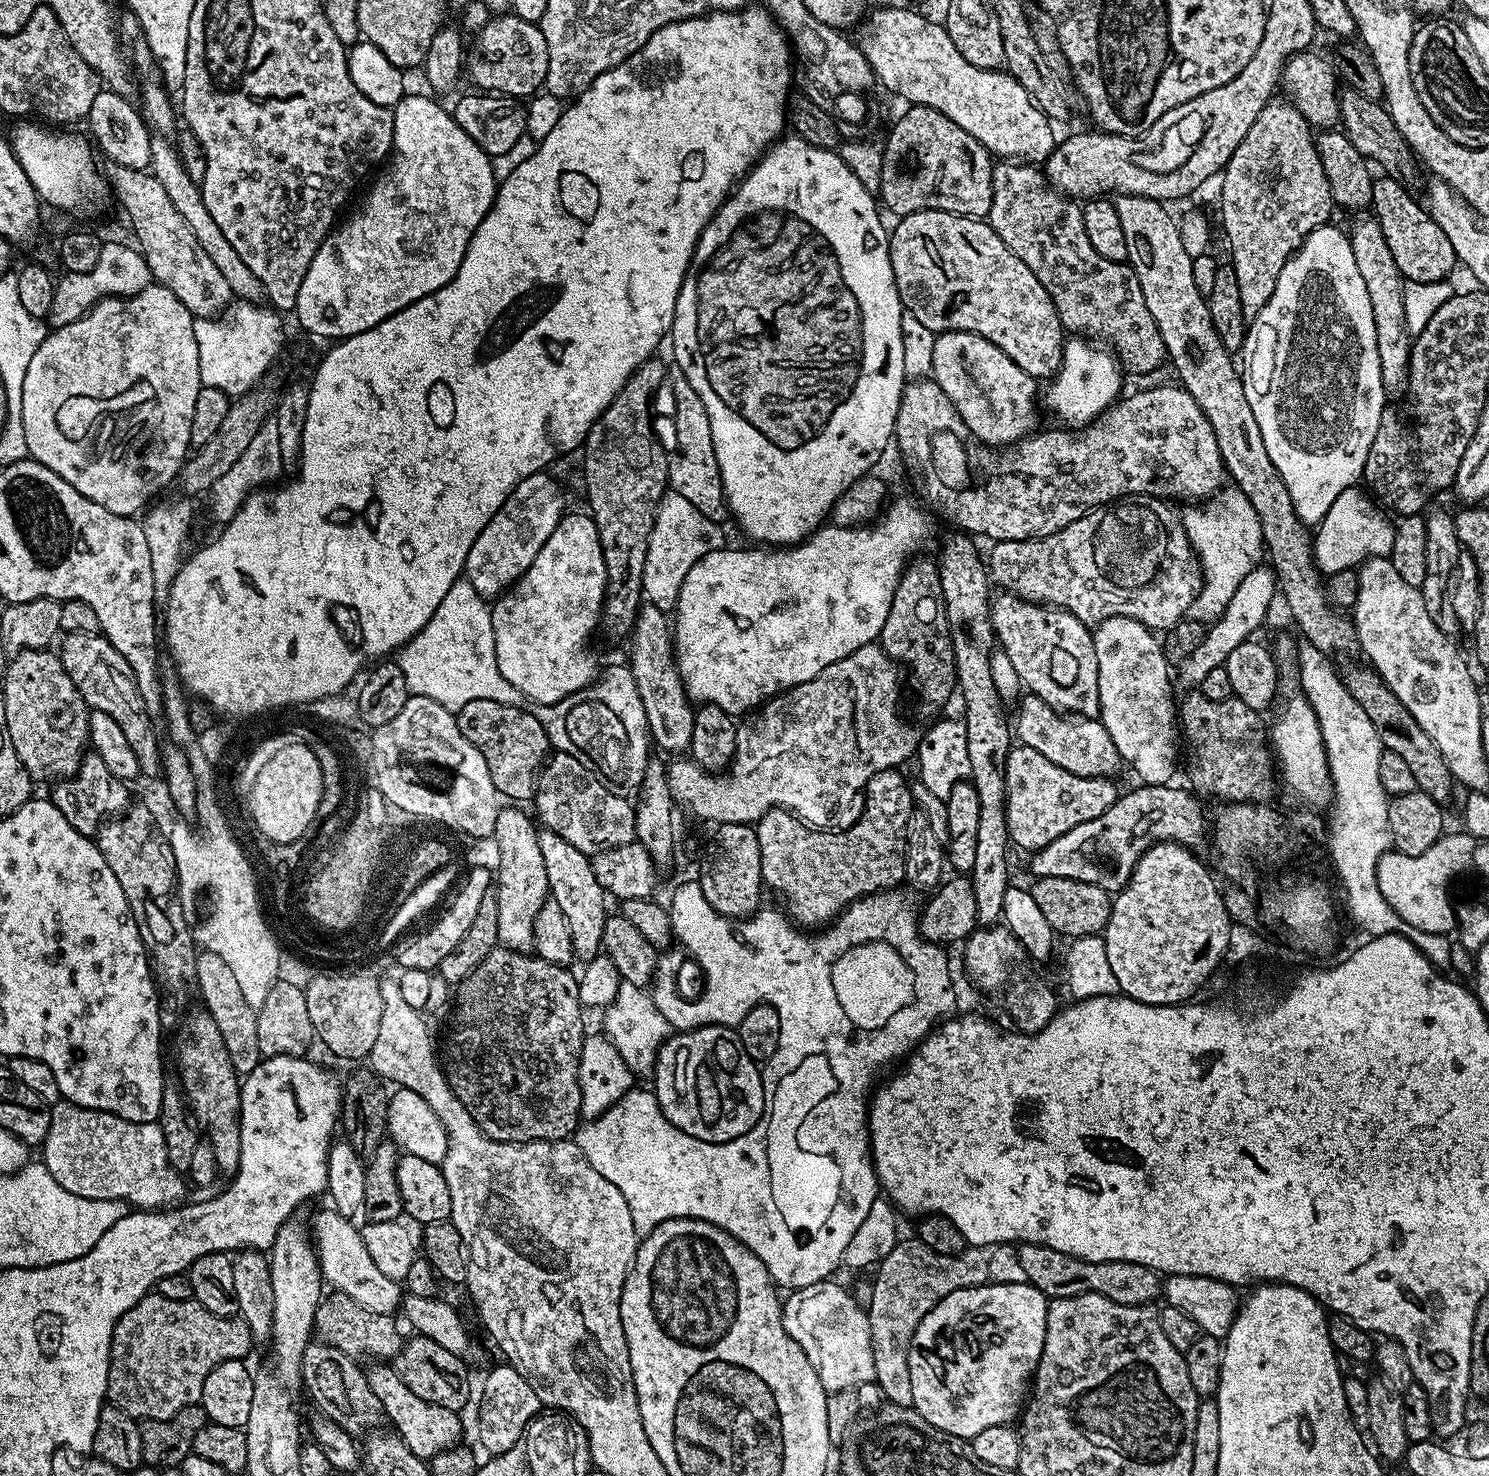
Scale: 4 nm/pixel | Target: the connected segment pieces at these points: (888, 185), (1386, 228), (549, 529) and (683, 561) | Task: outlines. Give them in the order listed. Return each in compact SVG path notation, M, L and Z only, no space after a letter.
M912 106L909 112L897 122L883 141L884 157L882 158L882 182L879 199L884 199L883 207L893 212L893 217L909 216L929 208L939 212L949 212L955 216L987 217L992 201L992 169L993 157L962 126L950 122L946 114L933 108Z
M1387 174L1377 175L1372 181L1370 208L1382 226L1382 234L1386 234L1386 246L1390 246L1390 254L1394 254L1394 262L1398 262L1405 281L1425 284L1448 280L1452 267L1458 264L1454 246L1450 246L1450 238L1442 234L1442 226L1434 222L1427 207L1421 201L1419 204L1408 191L1399 180Z
M547 471L535 472L530 478L518 482L506 502L490 518L486 530L478 534L478 542L470 546L470 554L464 563L463 575L485 598L496 598L508 591L528 569L530 562L538 558L538 550L546 546L546 538L554 534L554 526L566 515L564 492Z
M665 491L659 510L656 511L656 524L651 530L647 544L646 567L643 570L643 597L647 603L658 606L665 613L673 611L678 591L686 574L690 572L690 567L706 554L725 547L724 530L677 492Z

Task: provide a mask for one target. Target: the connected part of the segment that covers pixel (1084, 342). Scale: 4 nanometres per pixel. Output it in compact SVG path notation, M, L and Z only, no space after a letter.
M1068 338L1064 341L1064 361L1060 363L1052 384L1043 389L1042 404L1056 412L1061 425L1079 430L1092 423L1116 404L1120 392L1121 365L1107 347L1095 348L1095 343L1084 338Z

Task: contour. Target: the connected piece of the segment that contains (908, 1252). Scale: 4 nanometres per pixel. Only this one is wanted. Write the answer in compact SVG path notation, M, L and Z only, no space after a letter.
M901 1239L890 1254L875 1269L871 1277L873 1297L866 1306L870 1322L870 1338L874 1346L875 1382L883 1392L883 1399L889 1404L903 1408L912 1407L914 1386L910 1386L910 1362L908 1351L914 1330L946 1294L954 1290L966 1290L989 1283L989 1253L975 1246L965 1247L957 1256L934 1254L919 1239Z

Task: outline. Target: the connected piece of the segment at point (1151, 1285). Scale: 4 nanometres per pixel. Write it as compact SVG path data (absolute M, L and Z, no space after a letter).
M1021 1244L1015 1251L1026 1272L1027 1283L1053 1300L1074 1298L1078 1294L1093 1292L1102 1294L1102 1298L1110 1298L1110 1302L1118 1302L1122 1306L1138 1306L1152 1304L1156 1299L1159 1301L1162 1296L1161 1273L1138 1262L1088 1264L1082 1258L1062 1254L1062 1250L1050 1250L1050 1246L1041 1244Z

